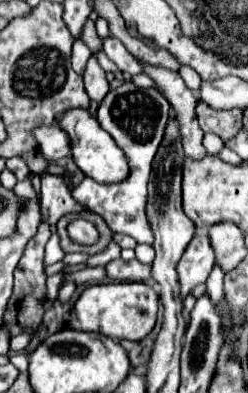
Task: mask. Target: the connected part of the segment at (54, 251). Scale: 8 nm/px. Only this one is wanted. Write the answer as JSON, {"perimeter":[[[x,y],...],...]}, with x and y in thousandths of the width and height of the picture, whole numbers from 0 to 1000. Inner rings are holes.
{"perimeter":[[[206,598],[190,628],[181,628],[181,654],[190,654],[190,674],[206,669],[230,669],[254,659],[254,634],[238,628],[238,603],[230,598]]]}

